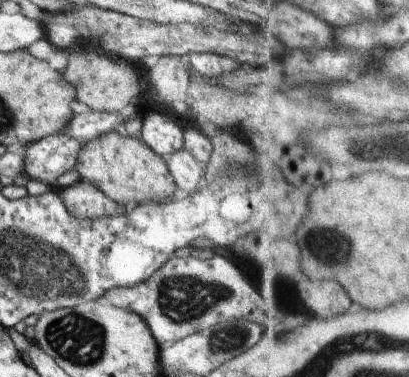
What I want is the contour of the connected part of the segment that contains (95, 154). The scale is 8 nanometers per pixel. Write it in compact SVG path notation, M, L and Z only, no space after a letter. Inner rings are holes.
M121 130L108 131L100 137L92 137L92 139L82 142L82 149L80 149L72 169L78 173L80 180L90 182L119 206L128 205L134 201L139 204L168 202L176 188L161 156L154 153L140 138L131 137Z

